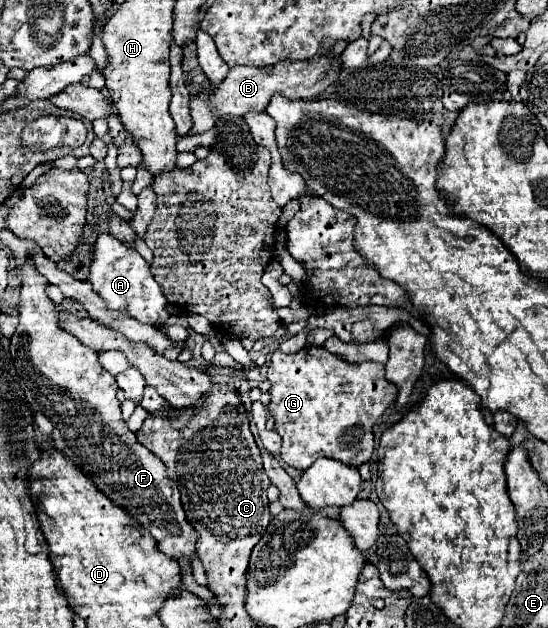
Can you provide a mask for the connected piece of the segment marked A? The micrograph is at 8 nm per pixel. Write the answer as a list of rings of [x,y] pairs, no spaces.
[[[110,232],[100,234],[94,244],[92,256],[94,258],[90,262],[88,282],[98,292],[98,296],[106,302],[108,310],[116,310],[124,316],[136,318],[138,322],[156,326],[156,328],[168,324],[168,318],[170,318],[170,312],[166,308],[168,300],[152,276],[150,264],[128,242],[118,240]]]

